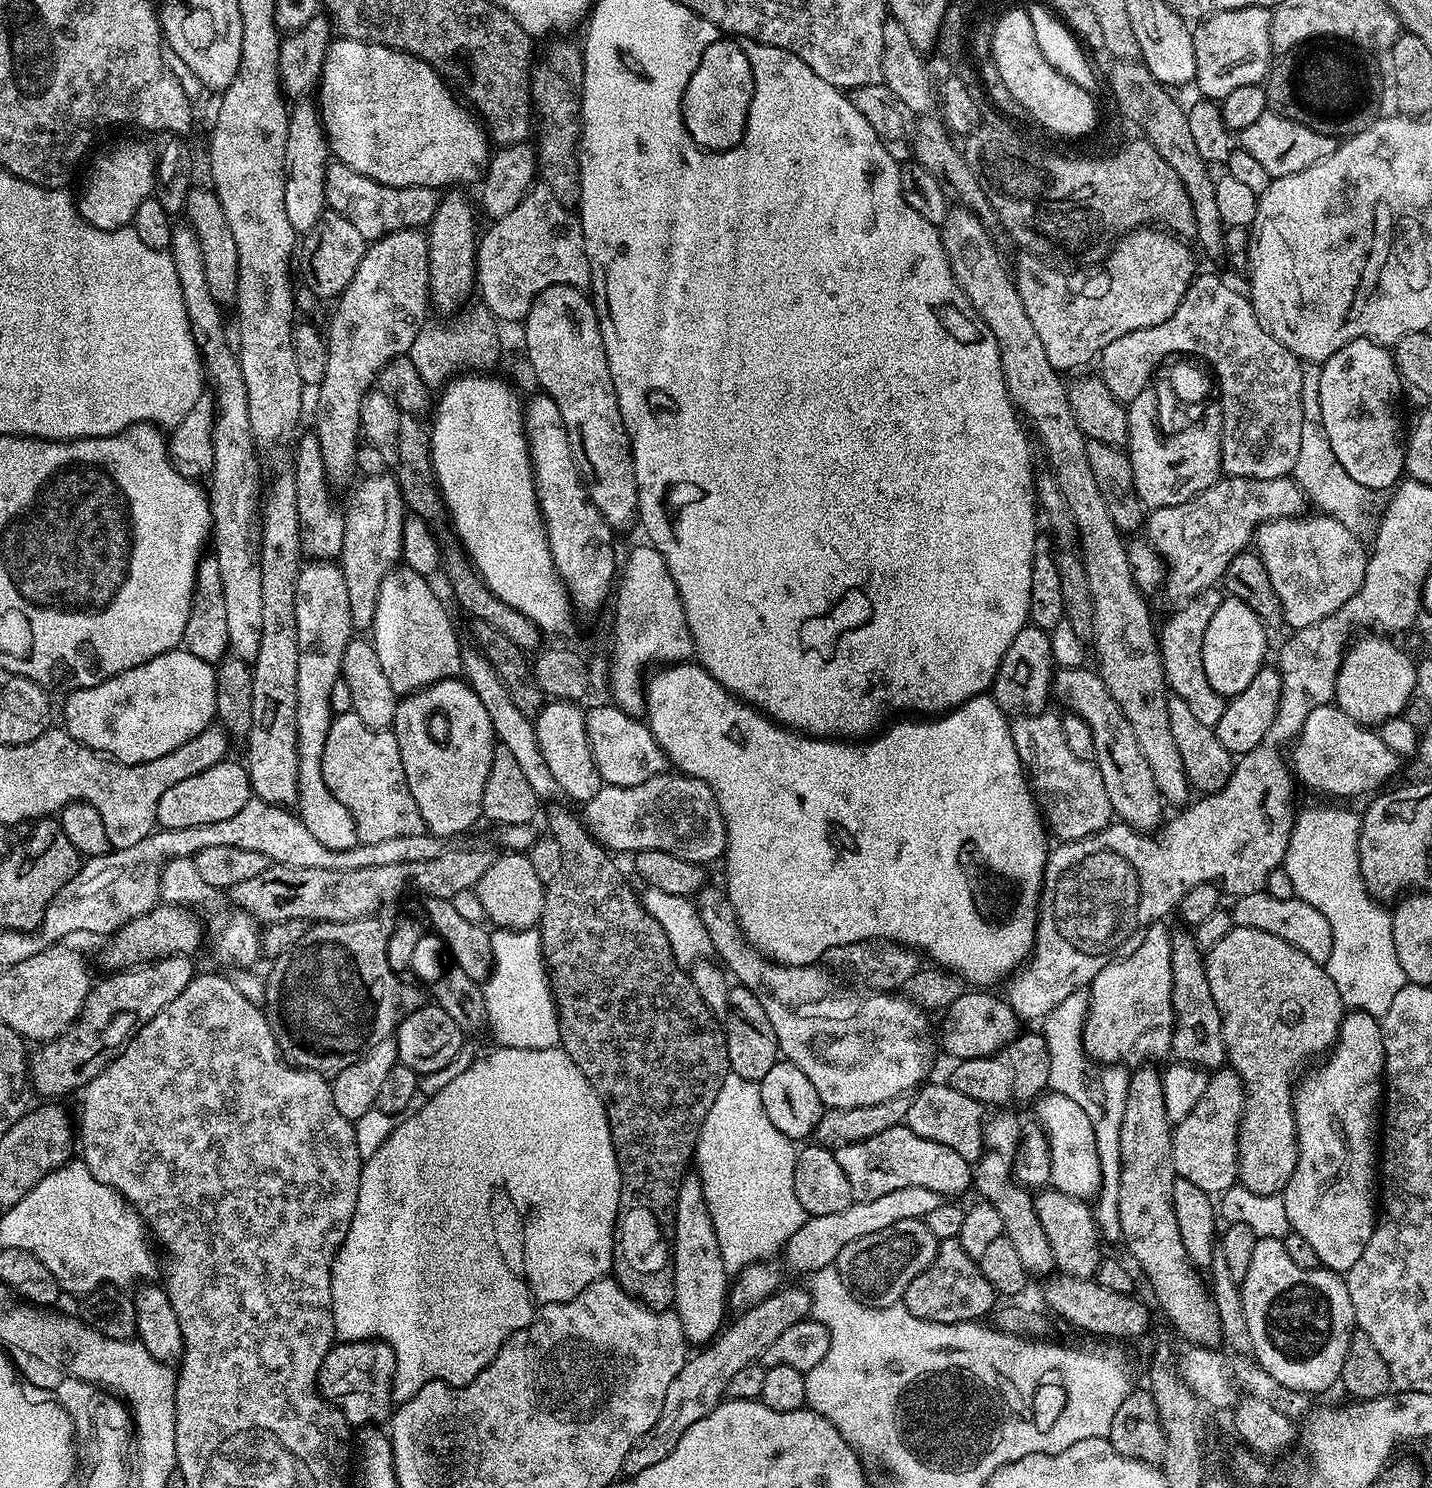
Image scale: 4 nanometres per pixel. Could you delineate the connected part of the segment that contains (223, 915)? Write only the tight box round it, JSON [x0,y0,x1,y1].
[159,856,262,969]

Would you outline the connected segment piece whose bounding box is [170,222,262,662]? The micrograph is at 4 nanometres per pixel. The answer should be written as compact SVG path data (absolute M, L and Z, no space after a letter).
M187 222L172 224L172 243L170 255L174 262L174 270L178 270L178 282L182 286L182 296L186 302L186 314L194 334L196 349L204 362L204 374L209 385L216 387L214 391L214 407L216 420L212 424L212 471L210 481L212 488L207 491L212 509L211 547L218 562L218 570L222 570L222 590L226 593L226 634L228 650L240 660L255 662L258 658L258 646L262 642L262 574L260 573L260 557L258 555L258 495L260 489L260 464L256 461L258 449L256 440L250 430L250 410L246 398L246 386L242 378L240 361L237 353L228 345L228 336L224 333L224 316L221 305L217 304L210 286L206 282L206 266L202 258L202 246L198 242L198 234Z

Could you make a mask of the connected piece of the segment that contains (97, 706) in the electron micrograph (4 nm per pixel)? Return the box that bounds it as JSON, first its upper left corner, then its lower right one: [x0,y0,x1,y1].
[63,646,216,764]

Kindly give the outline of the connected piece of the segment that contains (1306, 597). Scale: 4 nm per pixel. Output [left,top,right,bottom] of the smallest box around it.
[1254,515,1370,630]

